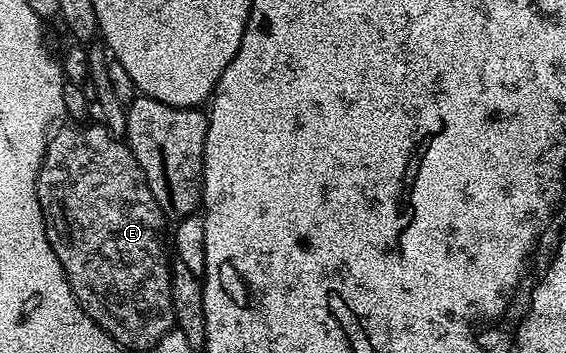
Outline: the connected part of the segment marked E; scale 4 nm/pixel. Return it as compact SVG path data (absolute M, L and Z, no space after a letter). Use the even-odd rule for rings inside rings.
M101 123L88 125L89 124L86 124L84 127L73 127L77 129L59 130L60 128L58 128L56 132L50 136L46 144L45 158L43 159L41 170L37 176L37 198L39 199L39 207L43 211L47 239L51 243L51 247L55 251L55 255L61 265L69 265L69 257L73 257L73 253L69 253L69 249L81 249L81 245L69 245L69 241L77 241L77 233L97 233L97 241L101 241L101 257L133 257L133 265L149 265L149 273L153 273L153 281L149 281L149 289L145 289L145 285L141 285L141 297L145 297L145 301L149 301L149 309L153 309L153 313L157 313L157 317L161 317L161 321L153 321L153 325L157 325L157 333L167 333L170 329L174 328L175 323L169 319L169 308L172 307L170 281L171 261L170 258L165 258L164 249L165 243L167 245L167 235L165 239L166 215L159 207L159 203L155 203L155 195L151 195L151 187L147 183L147 175L143 175L143 167L139 167L139 163L135 159L135 155L129 149L128 144L126 144L124 140L113 137Z

